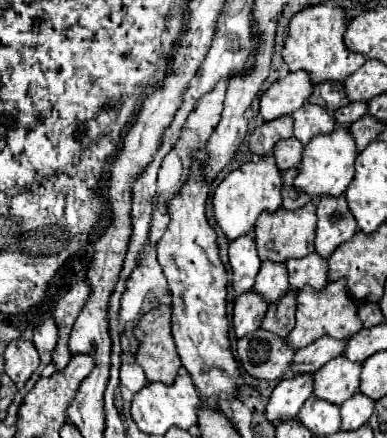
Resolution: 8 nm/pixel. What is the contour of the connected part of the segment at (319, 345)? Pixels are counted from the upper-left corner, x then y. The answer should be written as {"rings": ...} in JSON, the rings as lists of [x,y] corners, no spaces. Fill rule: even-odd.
{"rings":[[[318,338],[316,342],[312,342],[312,346],[306,346],[304,350],[296,350],[290,362],[290,372],[314,374],[326,362],[336,358],[340,350],[344,350],[344,342],[332,342],[332,338]]]}

